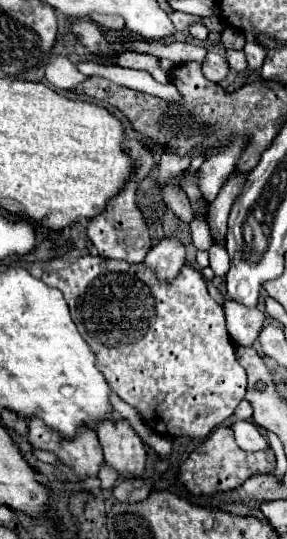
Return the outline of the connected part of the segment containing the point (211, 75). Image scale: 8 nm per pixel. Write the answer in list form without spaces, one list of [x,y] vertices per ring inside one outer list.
[[[208,52],[206,60],[202,62],[202,72],[208,80],[220,82],[228,74],[228,62],[220,52]]]

